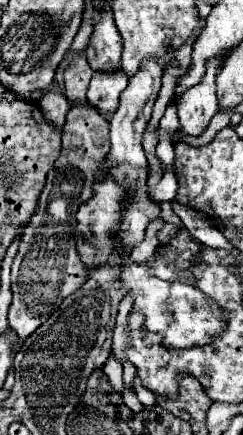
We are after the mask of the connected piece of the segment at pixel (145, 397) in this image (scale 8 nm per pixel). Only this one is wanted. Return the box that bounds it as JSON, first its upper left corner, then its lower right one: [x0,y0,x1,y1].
[134,378,158,408]

